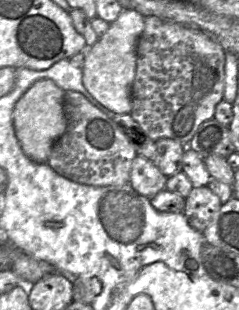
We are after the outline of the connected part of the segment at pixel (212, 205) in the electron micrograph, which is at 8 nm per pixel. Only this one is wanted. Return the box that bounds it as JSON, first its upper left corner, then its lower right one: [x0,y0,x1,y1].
[183,186,221,233]

